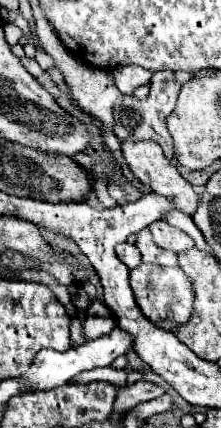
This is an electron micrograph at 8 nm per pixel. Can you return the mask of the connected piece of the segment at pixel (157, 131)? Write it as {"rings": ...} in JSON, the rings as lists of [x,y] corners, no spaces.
{"rings":[[[158,71],[152,75],[150,81],[150,95],[146,101],[140,101],[136,97],[126,97],[122,99],[122,103],[118,103],[118,111],[114,111],[114,133],[118,139],[130,139],[130,141],[138,141],[138,139],[152,139],[156,143],[160,143],[160,147],[164,149],[164,157],[168,161],[174,161],[174,141],[170,137],[170,131],[166,129],[166,117],[170,115],[170,111],[174,109],[176,103],[176,95],[180,91],[180,83],[174,79],[174,75],[170,71]]]}

